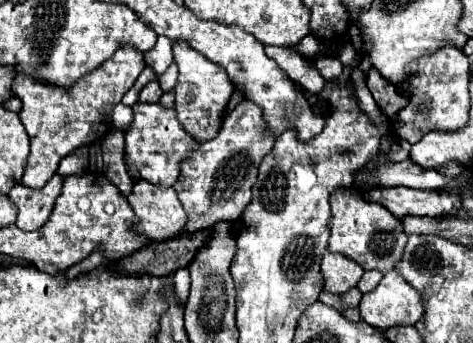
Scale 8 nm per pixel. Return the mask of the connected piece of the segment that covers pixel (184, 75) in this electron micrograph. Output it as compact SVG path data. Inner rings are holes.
M178 40L172 44L172 54L174 54L174 62L178 64L180 76L176 82L176 112L178 112L178 120L184 126L184 130L194 136L198 142L208 142L212 138L216 138L216 134L222 128L224 122L224 110L226 104L234 92L234 84L228 78L226 70L214 62L210 62L206 56L198 54L198 50L194 50L192 46L188 46L184 40Z

